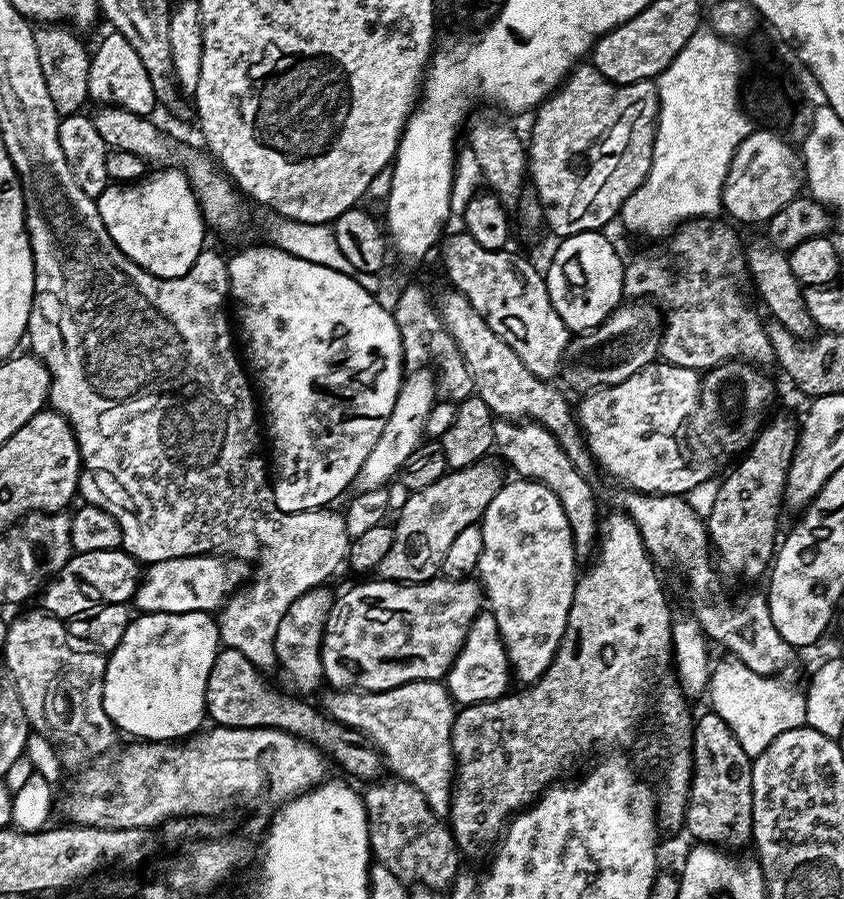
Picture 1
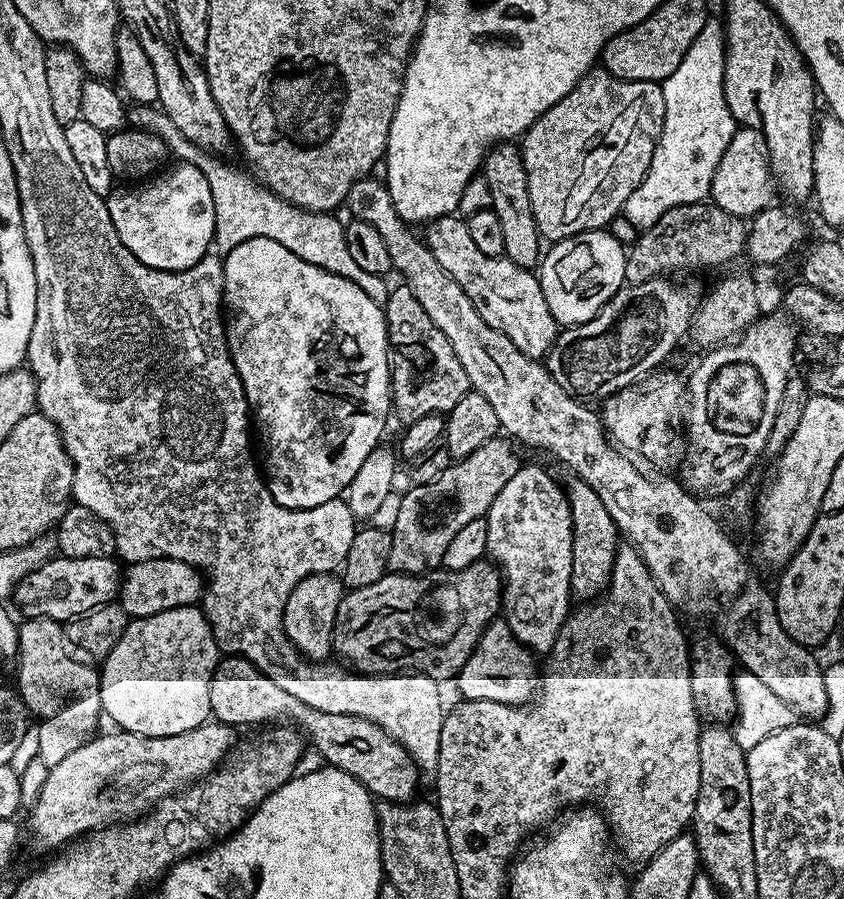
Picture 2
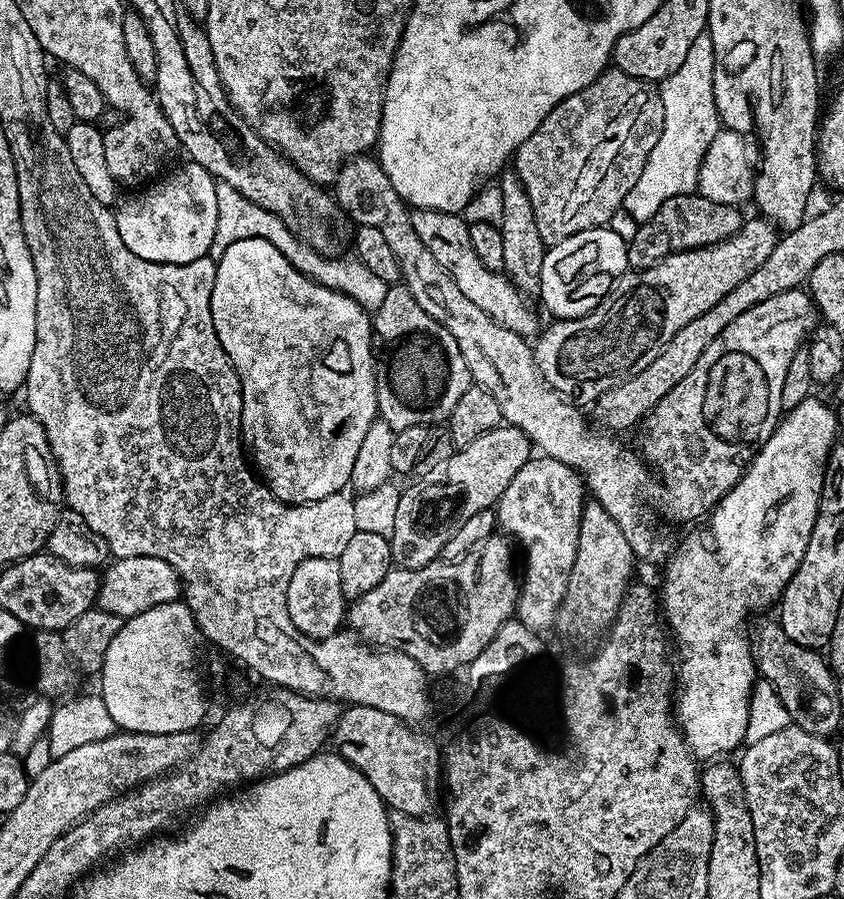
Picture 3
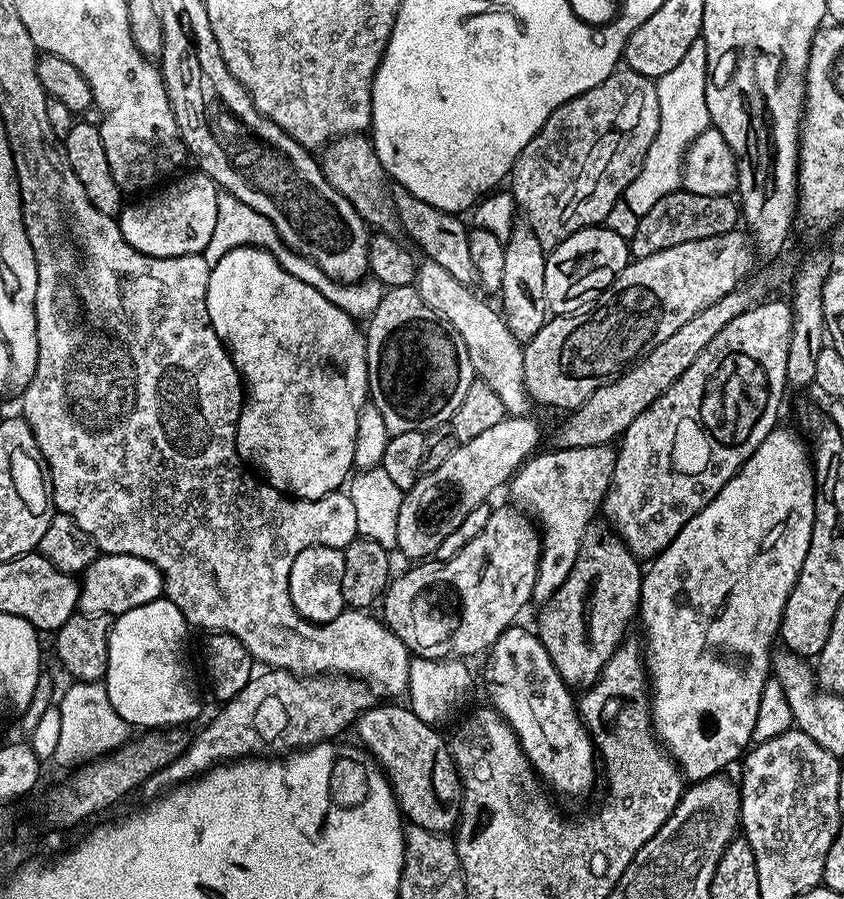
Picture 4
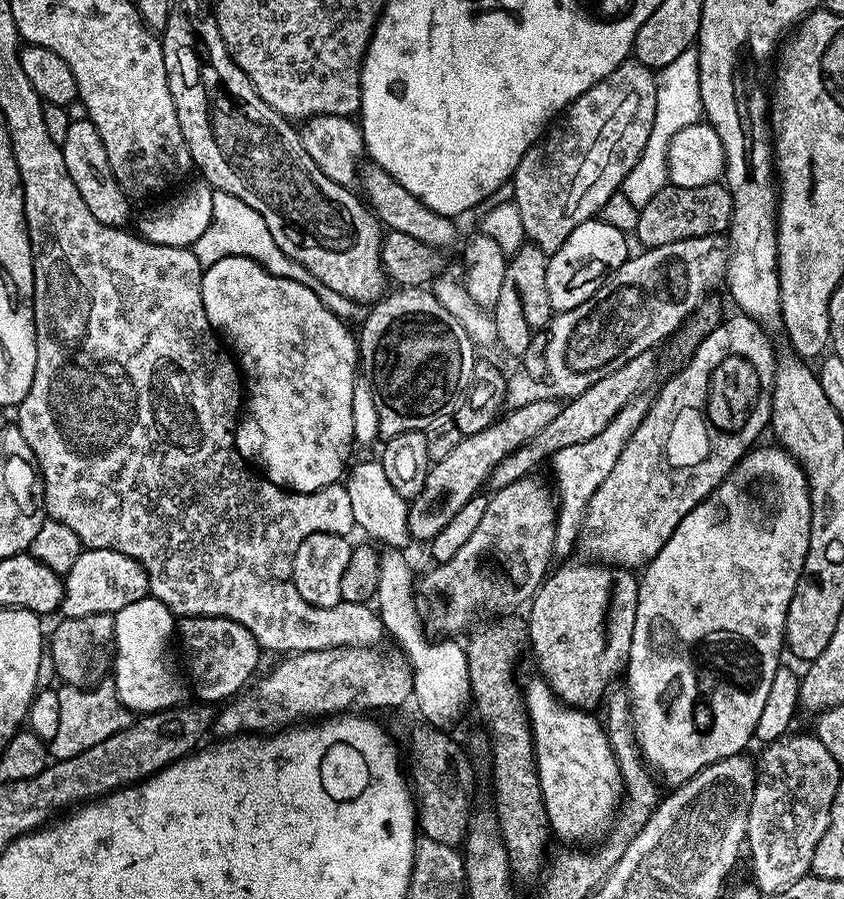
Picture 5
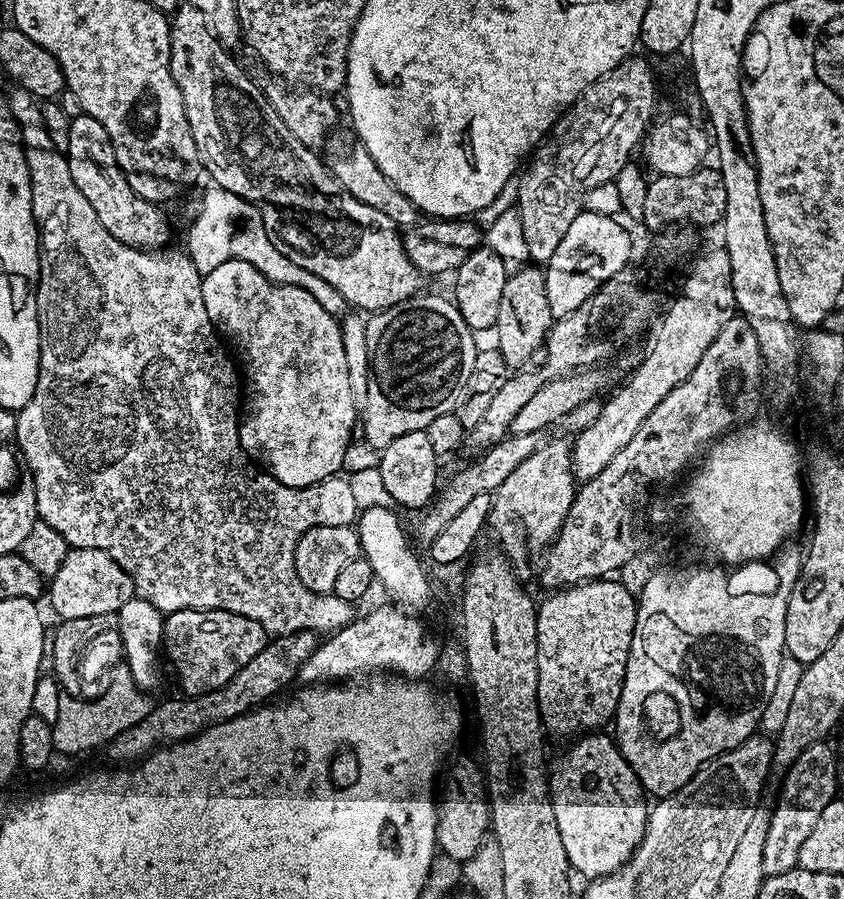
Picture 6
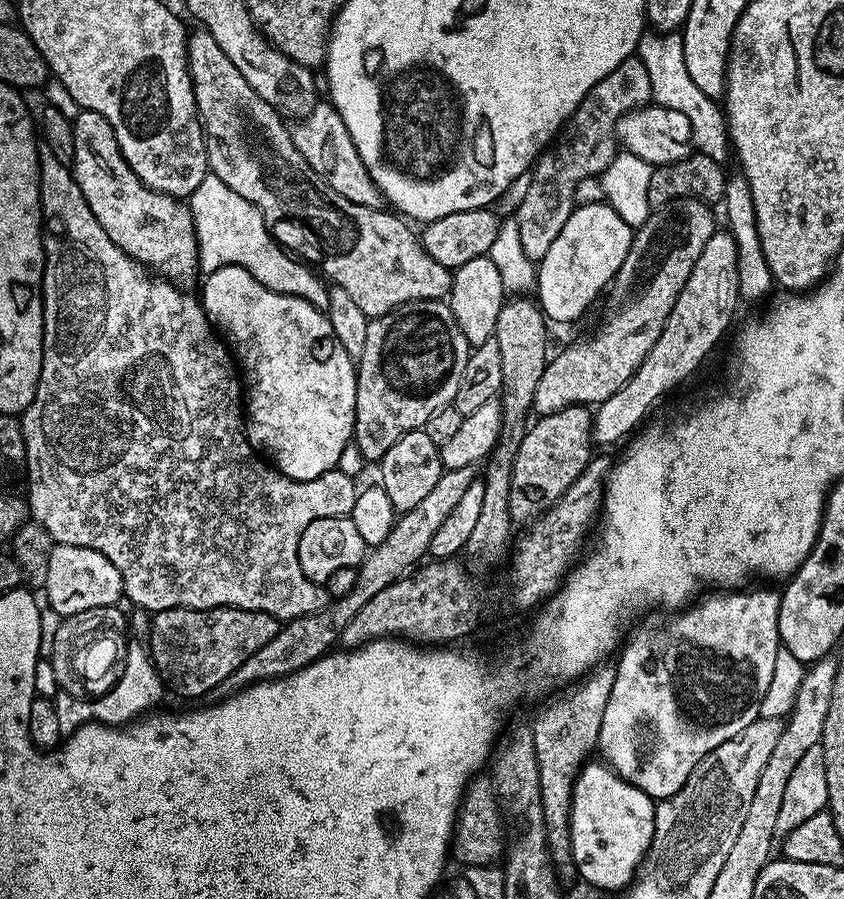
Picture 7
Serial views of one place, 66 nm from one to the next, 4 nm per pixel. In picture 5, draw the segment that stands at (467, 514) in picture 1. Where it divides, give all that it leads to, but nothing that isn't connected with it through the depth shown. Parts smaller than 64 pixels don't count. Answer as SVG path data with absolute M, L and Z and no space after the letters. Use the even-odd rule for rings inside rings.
M556 400L531 402L521 408L513 408L501 415L495 424L473 436L463 437L442 462L432 464L422 490L408 505L408 532L413 541L431 542L444 529L446 522L470 502L489 483L489 476L496 466L512 451L545 429L560 412Z

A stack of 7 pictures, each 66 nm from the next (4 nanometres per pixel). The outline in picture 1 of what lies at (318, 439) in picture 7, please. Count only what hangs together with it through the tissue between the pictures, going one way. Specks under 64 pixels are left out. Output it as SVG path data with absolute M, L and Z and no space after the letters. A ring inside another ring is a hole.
M263 246L263 247L264 247L264 248L244 248L244 249L242 249L242 250L241 250L241 252L236 252L236 253L234 253L234 254L233 254L233 256L231 256L231 255L229 255L229 256L228 256L228 257L227 257L227 262L228 262L228 295L229 295L229 297L230 297L230 300L231 300L231 303L233 303L233 302L234 302L234 303L236 303L236 316L237 316L237 318L238 318L238 319L240 319L240 332L239 332L239 328L238 328L238 340L239 340L239 343L240 343L240 344L241 344L241 345L242 345L242 356L243 356L243 359L244 359L244 360L245 360L245 361L246 361L246 364L247 364L247 367L248 367L248 368L249 368L249 369L250 369L250 376L251 376L251 379L252 379L252 380L253 380L253 381L254 381L254 384L255 384L255 387L256 387L256 388L257 388L257 389L258 389L258 392L259 392L259 395L260 395L260 396L261 396L261 397L262 397L262 400L263 400L263 396L262 396L262 395L264 395L264 400L265 400L265 402L266 402L266 403L268 403L268 424L267 424L267 420L266 420L266 440L267 440L267 443L268 443L268 440L269 440L269 442L270 442L270 443L272 443L272 456L271 456L271 452L270 452L270 468L271 468L271 471L272 471L272 472L273 472L273 473L274 473L274 475L273 475L273 476L272 476L272 477L271 477L271 480L270 480L270 483L271 483L271 485L272 485L272 493L273 493L273 494L274 494L274 502L275 502L275 503L276 503L276 505L277 505L277 506L278 506L278 510L282 510L282 511L283 511L283 512L310 512L310 511L312 511L312 509L313 509L313 508L322 508L322 507L325 507L325 506L328 506L328 505L331 505L331 504L332 504L332 503L333 503L333 502L332 502L332 501L331 501L331 500L336 500L336 499L338 499L338 498L339 498L339 496L340 496L340 495L342 495L342 494L343 494L343 492L344 492L344 491L346 491L346 490L347 490L347 488L348 488L348 487L349 487L349 488L350 488L350 489L351 489L351 488L352 488L352 487L353 487L353 484L354 484L354 481L355 481L355 478L356 478L356 476L357 476L357 475L358 475L358 473L360 473L360 467L361 467L361 466L362 466L362 462L366 462L366 458L367 458L367 457L368 457L368 455L369 455L369 454L370 454L370 450L374 450L374 442L378 442L378 438L379 438L379 437L380 437L380 435L381 435L381 434L382 434L382 430L386 430L386 422L387 422L387 421L388 421L388 419L389 419L389 418L390 418L390 414L391 414L391 413L392 413L392 411L393 411L393 410L394 410L394 402L395 402L395 401L396 401L396 399L397 399L397 398L398 398L398 394L399 394L399 393L400 393L400 386L401 386L401 383L402 383L402 381L403 381L403 379L404 379L404 377L405 377L405 375L406 375L406 365L405 365L405 362L404 362L404 347L403 347L403 346L402 346L402 338L401 338L401 337L400 337L400 335L399 335L399 334L398 334L398 326L397 326L397 325L396 325L396 318L395 318L395 315L393 315L393 313L392 313L392 312L391 312L391 311L389 311L389 309L388 309L388 312L387 312L387 310L386 310L386 309L384 309L384 308L383 308L383 306L382 306L382 305L380 305L380 304L379 304L379 302L378 302L378 301L376 301L376 299L377 299L377 297L376 297L376 296L375 296L375 295L373 295L373 293L370 293L370 292L367 292L367 290L365 290L365 288L363 288L363 287L362 287L362 286L358 286L358 282L357 282L357 281L356 281L356 279L355 279L355 278L354 278L354 277L353 277L353 276L347 276L347 275L346 275L346 274L342 274L342 273L341 273L341 272L339 272L339 271L338 271L338 270L330 270L330 266L318 266L318 262L306 262L306 258L294 258L294 257L293 257L293 256L291 256L291 255L290 255L290 254L286 254L286 253L285 253L285 252L283 252L283 251L282 251L282 249L280 249L280 248L278 248L278 247L275 247L275 246Z

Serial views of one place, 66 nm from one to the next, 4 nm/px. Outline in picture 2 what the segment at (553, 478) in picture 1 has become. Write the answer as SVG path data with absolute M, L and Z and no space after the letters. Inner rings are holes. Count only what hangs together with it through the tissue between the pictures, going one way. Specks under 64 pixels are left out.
M575 478L569 481L566 484L566 491L572 519L572 594L581 601L591 602L603 596L608 590L608 583L614 570L616 549L622 537L614 518L610 518L610 510L606 510L602 498L598 498L598 494L594 494L594 490L586 486L586 482Z

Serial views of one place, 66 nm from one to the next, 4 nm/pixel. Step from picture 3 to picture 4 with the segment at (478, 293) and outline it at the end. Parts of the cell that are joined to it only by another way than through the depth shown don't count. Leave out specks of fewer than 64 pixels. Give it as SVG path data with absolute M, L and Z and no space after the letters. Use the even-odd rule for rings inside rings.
M393 187L390 195L396 207L396 217L400 219L403 235L408 235L407 239L417 249L420 247L427 259L438 262L438 266L443 266L453 278L458 278L458 282L469 286L475 285L477 278L474 261L470 258L469 225L463 224L460 221L463 219L457 213L438 210L438 206L430 206L430 202L422 202L422 198L414 198L414 194L410 194L410 190L405 188Z

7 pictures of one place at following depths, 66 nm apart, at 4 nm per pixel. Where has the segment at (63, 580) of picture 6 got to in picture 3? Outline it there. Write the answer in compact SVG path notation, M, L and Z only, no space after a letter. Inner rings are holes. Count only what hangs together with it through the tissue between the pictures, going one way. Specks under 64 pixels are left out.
M135 556L134 558L113 559L103 569L96 604L110 614L127 618L142 614L154 606L180 600L181 596L180 575L174 570L174 566L170 566L170 562L162 562L162 558Z

